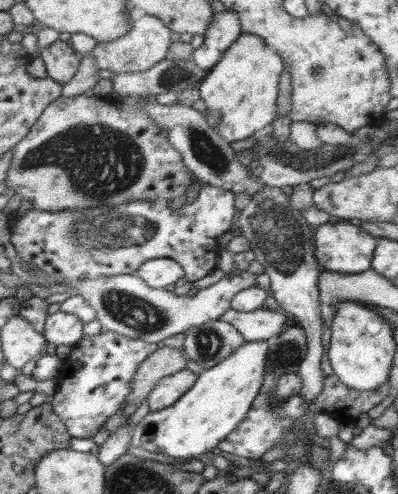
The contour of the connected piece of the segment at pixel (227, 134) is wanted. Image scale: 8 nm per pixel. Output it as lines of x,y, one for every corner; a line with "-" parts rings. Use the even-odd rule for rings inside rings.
242,31
212,70
198,82
200,99
208,106
202,113
206,119
209,112
220,116
212,125
228,144
250,138
273,122
277,116
278,83
284,67
284,60
279,53
264,44
260,36

